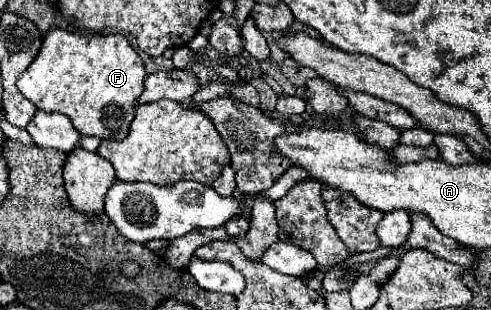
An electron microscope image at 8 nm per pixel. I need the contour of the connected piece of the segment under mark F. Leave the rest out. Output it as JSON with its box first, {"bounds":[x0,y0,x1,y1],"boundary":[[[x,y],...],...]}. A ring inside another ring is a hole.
{"bounds":[18,28,146,140],"boundary":[[[50,28],[28,70],[18,78],[18,90],[44,112],[66,114],[84,136],[124,140],[134,120],[134,106],[144,92],[146,68],[122,34],[72,34]]]}

